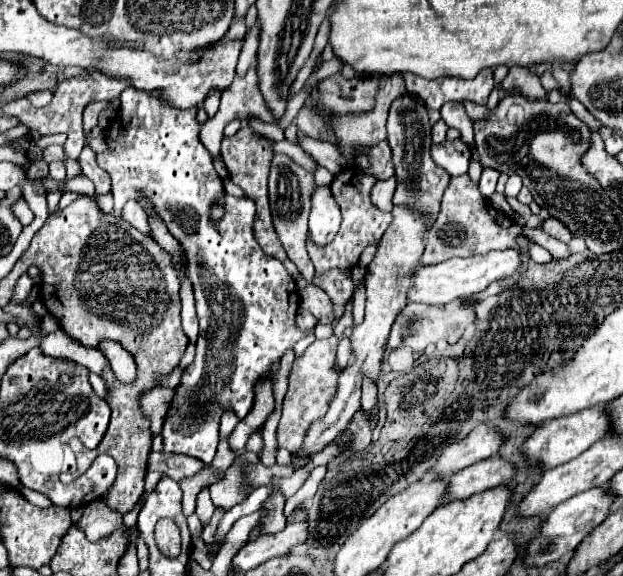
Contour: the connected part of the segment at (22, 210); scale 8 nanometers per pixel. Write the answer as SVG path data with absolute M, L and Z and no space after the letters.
M19 199L19 201L15 203L15 215L17 215L17 219L21 221L21 225L25 225L25 227L33 221L33 213L29 211L25 199Z

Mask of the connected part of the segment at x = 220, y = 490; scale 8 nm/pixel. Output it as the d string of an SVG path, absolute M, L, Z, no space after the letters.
M253 452L243 453L243 455L235 457L233 465L225 471L225 477L219 483L213 483L209 487L209 493L211 493L215 507L231 509L233 505L237 505L249 497L251 487L245 483L247 473L243 473L243 467L256 464L260 461L259 459L259 456Z

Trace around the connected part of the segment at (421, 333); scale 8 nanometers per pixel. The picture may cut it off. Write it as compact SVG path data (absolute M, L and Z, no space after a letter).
M459 301L447 303L447 305L423 305L423 303L407 303L403 311L397 315L393 329L387 339L387 349L395 347L411 347L415 351L425 351L429 345L437 345L441 341L455 343L463 329L469 327L475 321L475 307L463 305Z

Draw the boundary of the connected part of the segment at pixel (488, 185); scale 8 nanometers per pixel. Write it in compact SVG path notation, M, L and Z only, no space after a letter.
M483 169L483 175L481 175L481 181L479 181L479 189L485 197L489 197L491 193L495 193L495 185L497 185L497 179L499 179L499 173L493 171L493 169Z

